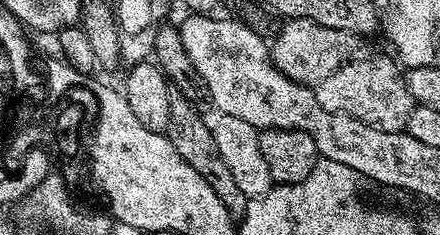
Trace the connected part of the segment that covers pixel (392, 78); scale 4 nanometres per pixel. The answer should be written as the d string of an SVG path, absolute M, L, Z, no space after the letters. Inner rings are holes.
M367 55L340 66L331 77L317 82L314 94L320 107L352 115L364 123L375 125L380 131L403 132L416 102L408 91L399 62L393 56L390 57Z

